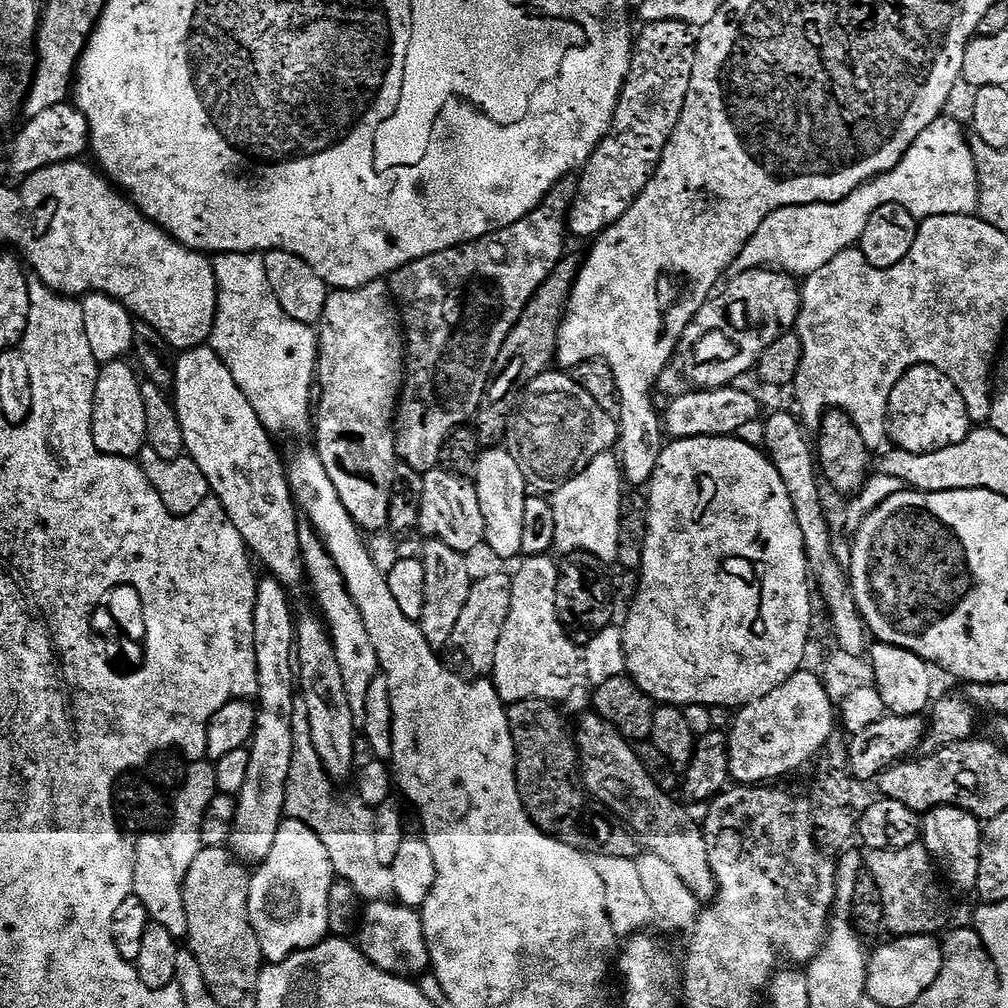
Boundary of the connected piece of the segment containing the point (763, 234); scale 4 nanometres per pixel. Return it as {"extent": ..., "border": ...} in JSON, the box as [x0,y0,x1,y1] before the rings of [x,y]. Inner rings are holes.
{"extent":[735,114,980,278],"border":[[[948,114],[941,115],[918,134],[916,141],[890,171],[873,176],[843,200],[791,204],[771,212],[738,254],[735,271],[739,273],[777,264],[776,268],[785,273],[807,278],[812,272],[822,270],[830,258],[859,245],[870,214],[883,204],[901,204],[910,210],[917,222],[946,214],[971,216],[979,209],[980,183],[972,145],[969,137],[964,137],[958,121],[951,120]]]}

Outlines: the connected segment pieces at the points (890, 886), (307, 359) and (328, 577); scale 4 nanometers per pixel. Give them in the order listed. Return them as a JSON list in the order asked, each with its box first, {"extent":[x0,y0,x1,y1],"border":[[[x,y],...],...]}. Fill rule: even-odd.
[{"extent":[867,842,949,937],"border":[[[917,842],[905,848],[875,849],[867,855],[867,871],[872,873],[874,882],[878,882],[878,890],[882,890],[883,927],[889,928],[893,937],[926,936],[939,933],[939,928],[949,927],[945,885],[923,843]]]},{"extent":[211,252,318,432],"border":[[[221,252],[212,260],[212,269],[216,275],[216,317],[212,322],[211,348],[216,351],[218,358],[226,366],[226,370],[230,370],[234,382],[238,382],[242,394],[246,394],[250,406],[254,406],[254,410],[260,415],[260,420],[264,423],[265,428],[269,430],[285,428],[288,432],[304,432],[308,428],[309,431],[314,424],[314,381],[318,376],[317,329],[311,324],[294,322],[294,318],[290,318],[290,314],[286,314],[286,310],[282,310],[282,306],[278,306],[278,298],[274,298],[274,290],[270,290],[270,282],[266,278],[263,255],[254,252]]]},{"extent":[300,522,380,726],"border":[[[307,522],[300,525],[300,556],[304,559],[307,583],[312,583],[312,592],[316,595],[315,607],[328,626],[334,655],[338,658],[338,667],[342,670],[342,678],[346,685],[346,694],[350,697],[350,710],[354,714],[354,722],[357,726],[363,726],[366,722],[366,693],[370,690],[370,682],[380,672],[374,642],[370,642],[370,634],[366,634],[366,622],[362,622],[362,614],[358,614],[358,606],[354,606],[354,598],[350,598],[350,590],[346,590],[346,582],[334,558],[330,558],[320,535]]]}]

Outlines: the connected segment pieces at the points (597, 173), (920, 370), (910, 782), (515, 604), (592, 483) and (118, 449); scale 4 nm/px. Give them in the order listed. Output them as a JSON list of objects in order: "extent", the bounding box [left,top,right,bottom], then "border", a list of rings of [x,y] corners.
[{"extent":[567,18,696,238],"border":[[[656,18],[641,30],[632,49],[632,60],[628,66],[628,76],[624,79],[624,89],[620,92],[620,101],[616,104],[616,113],[612,115],[612,124],[605,133],[599,146],[592,151],[591,158],[582,166],[576,180],[576,195],[572,197],[572,206],[568,210],[567,231],[576,236],[594,238],[613,221],[622,216],[635,201],[641,189],[648,184],[648,177],[656,170],[660,155],[668,145],[668,139],[676,129],[686,94],[690,90],[690,78],[696,61],[696,41],[693,29],[679,18]]]},{"extent":[888,364,968,452],"border":[[[913,364],[888,399],[890,440],[906,452],[936,452],[968,439],[968,407],[952,379],[932,364]]]},{"extent":[878,738,1006,822],"border":[[[969,738],[937,747],[921,760],[905,758],[884,769],[878,777],[879,795],[906,802],[910,810],[927,814],[934,808],[955,806],[981,822],[993,820],[1006,811],[1004,804],[1004,752],[999,743]]]},{"extent":[490,555,578,702],"border":[[[551,555],[543,556],[524,556],[519,561],[520,569],[511,573],[512,593],[510,594],[510,614],[506,614],[506,626],[502,626],[502,638],[498,638],[498,654],[494,654],[494,666],[490,673],[491,683],[495,684],[496,692],[501,700],[505,702],[515,702],[518,700],[550,700],[560,702],[560,699],[572,688],[571,676],[578,672],[578,648],[572,645],[573,637],[570,635],[564,623],[560,621],[560,615],[556,609],[556,591],[558,590],[558,574],[560,573],[557,561]]]},{"extent":[551,451,622,566],"border":[[[611,451],[598,454],[586,467],[581,468],[571,478],[563,481],[551,497],[552,509],[554,510],[554,545],[555,551],[560,554],[569,552],[587,552],[590,556],[596,556],[600,563],[605,566],[615,565],[618,554],[618,526],[620,525],[620,502],[622,499],[622,473],[619,459]]]},{"extent":[92,359,148,457],"border":[[[123,359],[113,360],[99,369],[92,407],[94,446],[108,456],[139,457],[148,439],[146,434],[146,406],[142,406],[142,380]]]}]

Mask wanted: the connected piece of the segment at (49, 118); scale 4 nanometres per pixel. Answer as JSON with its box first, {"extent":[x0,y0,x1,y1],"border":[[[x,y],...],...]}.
{"extent":[8,103,89,178],"border":[[[75,103],[54,104],[42,110],[42,114],[29,117],[24,123],[24,129],[17,134],[12,144],[12,153],[8,156],[8,164],[17,178],[31,176],[33,172],[52,164],[63,164],[65,160],[83,157],[83,152],[89,147],[88,119],[81,114]]]}

